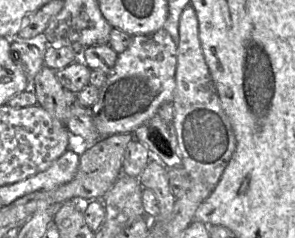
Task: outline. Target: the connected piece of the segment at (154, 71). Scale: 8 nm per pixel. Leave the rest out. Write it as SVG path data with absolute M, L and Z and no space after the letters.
M161 28L150 34L132 36L129 47L118 54L115 66L100 88L91 116L101 138L132 133L158 113L163 103L172 102L176 88L177 44Z

